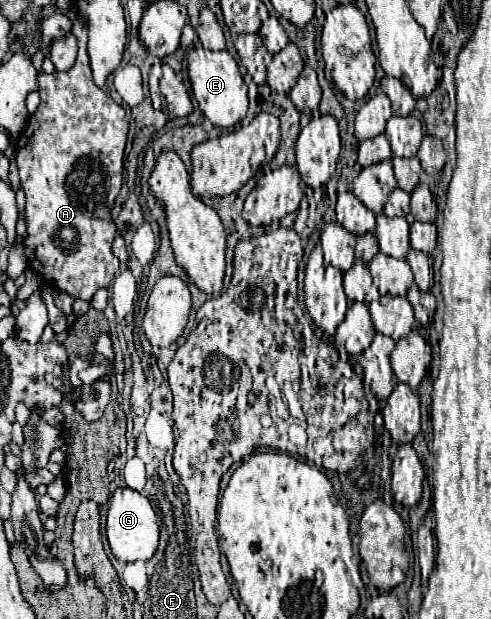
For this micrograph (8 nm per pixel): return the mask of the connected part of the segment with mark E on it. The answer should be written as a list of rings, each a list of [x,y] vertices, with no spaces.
[[[196,45],[188,53],[188,75],[192,83],[192,93],[198,101],[200,111],[210,119],[212,125],[218,127],[234,127],[238,121],[244,119],[248,111],[248,87],[242,81],[238,63],[234,57],[224,51],[210,51],[202,45]]]

